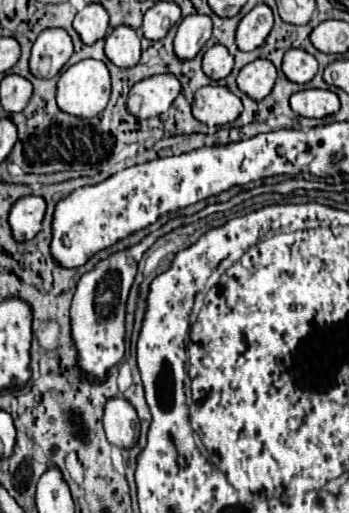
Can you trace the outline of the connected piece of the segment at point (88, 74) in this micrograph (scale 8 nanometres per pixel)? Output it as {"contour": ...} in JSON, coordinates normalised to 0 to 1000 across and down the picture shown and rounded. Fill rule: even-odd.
{"contour":[[[229,117],[172,144],[160,175],[172,214],[264,230],[287,222],[315,191],[315,144],[287,117]]]}

